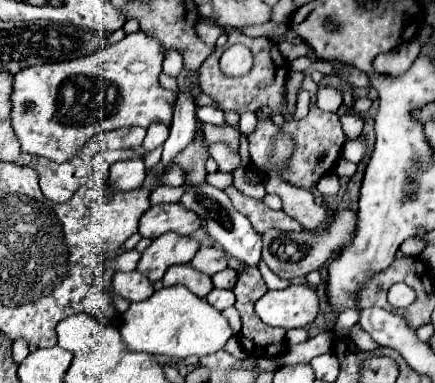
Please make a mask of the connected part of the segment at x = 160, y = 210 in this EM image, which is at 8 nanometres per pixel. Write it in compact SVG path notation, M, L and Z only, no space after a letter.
M158 204L150 206L140 218L140 234L144 238L158 238L164 232L176 232L190 236L200 228L200 218L196 212L188 210L182 204Z

